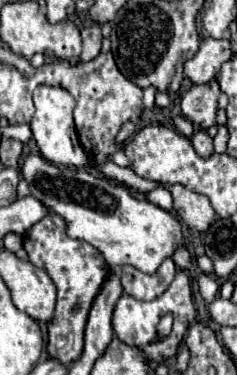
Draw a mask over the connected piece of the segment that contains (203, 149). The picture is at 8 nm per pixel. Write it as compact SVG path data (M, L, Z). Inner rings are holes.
M198 129L198 131L190 137L190 141L192 141L192 145L194 145L194 149L196 149L196 153L198 153L200 157L208 157L208 155L214 153L212 137L210 137L208 131L204 131L204 129Z

